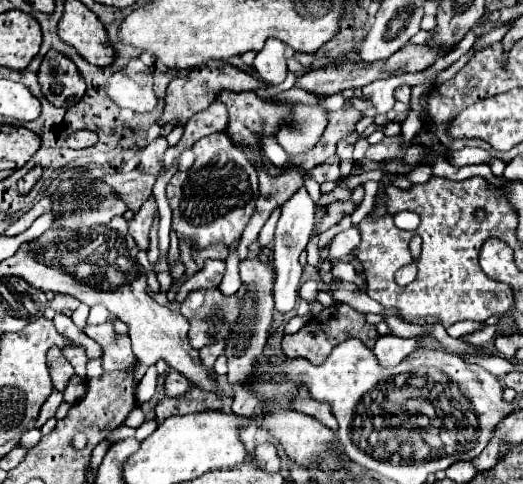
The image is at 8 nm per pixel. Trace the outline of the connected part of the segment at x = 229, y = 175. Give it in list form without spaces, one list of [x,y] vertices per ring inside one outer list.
[[[225,133],[201,137],[193,145],[193,153],[197,155],[193,167],[185,173],[175,173],[165,189],[173,211],[171,229],[179,239],[187,237],[191,247],[197,245],[197,251],[215,243],[225,243],[229,247],[241,237],[251,215],[255,213],[255,201],[259,197],[259,181],[257,173],[253,173],[255,167],[247,163],[243,151],[235,147]]]

